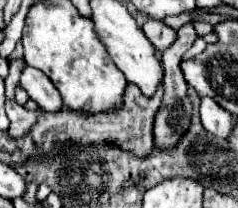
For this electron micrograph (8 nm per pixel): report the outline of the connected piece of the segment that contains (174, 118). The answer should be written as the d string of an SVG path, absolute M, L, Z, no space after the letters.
M185 24L183 28L179 28L179 38L175 40L175 46L171 46L167 52L163 52L163 68L165 68L165 78L163 78L163 102L161 108L155 116L155 128L153 128L153 136L155 136L155 146L159 150L171 150L171 146L177 146L177 142L185 136L189 124L191 124L191 114L193 114L193 106L191 100L187 98L187 82L183 78L181 72L181 56L183 52L193 44L193 40L197 38L193 24Z

